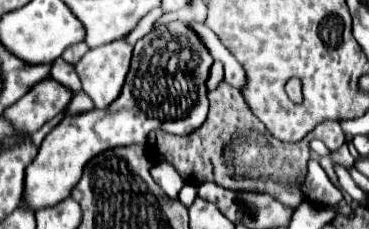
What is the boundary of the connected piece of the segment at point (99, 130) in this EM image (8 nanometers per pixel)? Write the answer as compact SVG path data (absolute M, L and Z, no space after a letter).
M185 23L159 27L135 43L131 69L121 95L107 109L93 109L65 117L41 143L37 157L25 169L21 201L35 213L67 199L93 155L123 145L145 145L149 129L165 129L175 135L193 133L209 111L205 81L213 57Z

